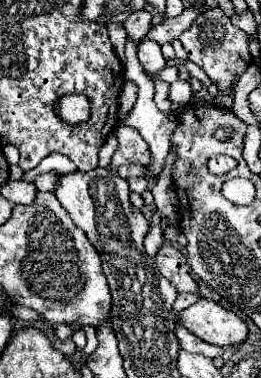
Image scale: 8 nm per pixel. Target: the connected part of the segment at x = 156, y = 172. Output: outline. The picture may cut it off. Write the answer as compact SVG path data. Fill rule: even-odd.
M127 37L127 45L125 45L125 65L123 65L123 69L125 69L125 77L131 79L133 83L137 83L139 95L137 95L137 101L135 101L135 105L131 107L131 111L127 113L127 117L125 117L123 123L129 125L129 127L135 127L135 129L141 133L141 137L147 141L147 145L149 145L151 161L149 161L149 167L147 167L147 171L149 171L149 173L147 173L147 181L149 181L149 185L153 187L153 185L157 183L157 179L159 179L163 167L165 167L165 157L167 157L169 147L171 147L169 135L173 133L173 127L175 127L177 119L175 119L175 115L165 115L165 113L161 113L161 111L157 109L157 105L155 105L155 101L153 101L153 81L147 77L145 69L143 69L141 63L139 63L137 45L139 45L139 41L133 41L131 37Z

